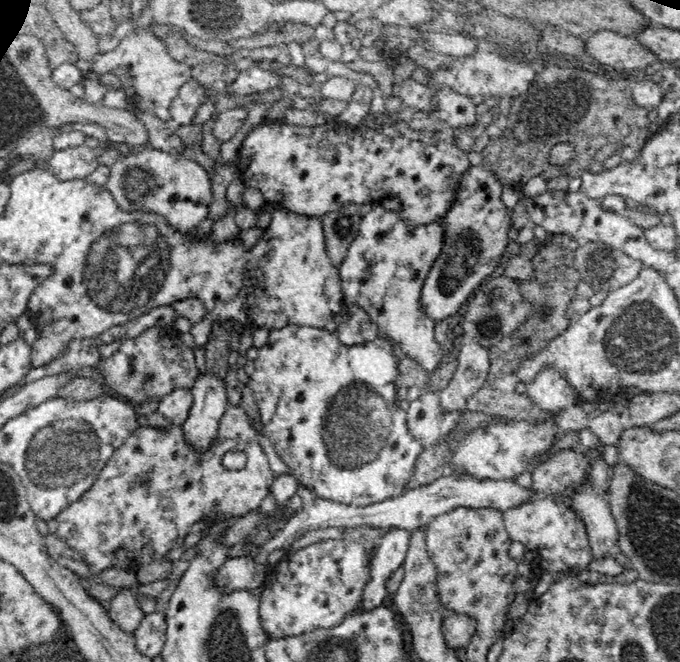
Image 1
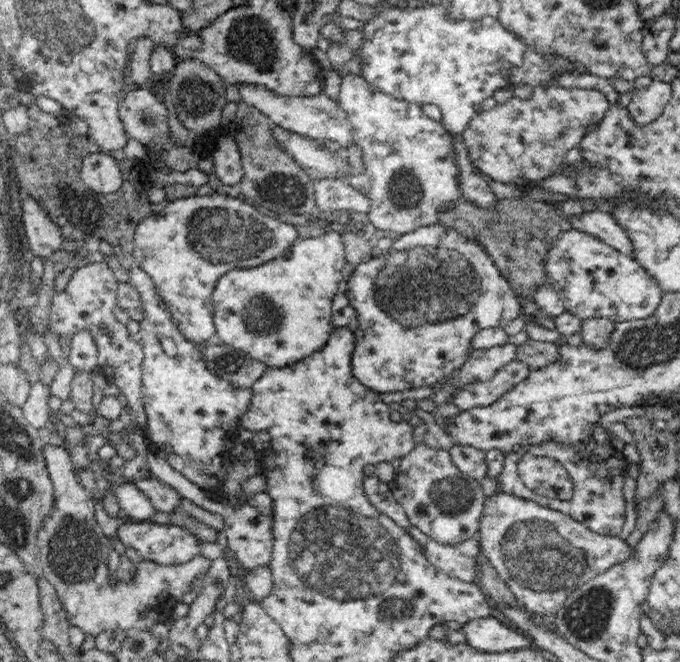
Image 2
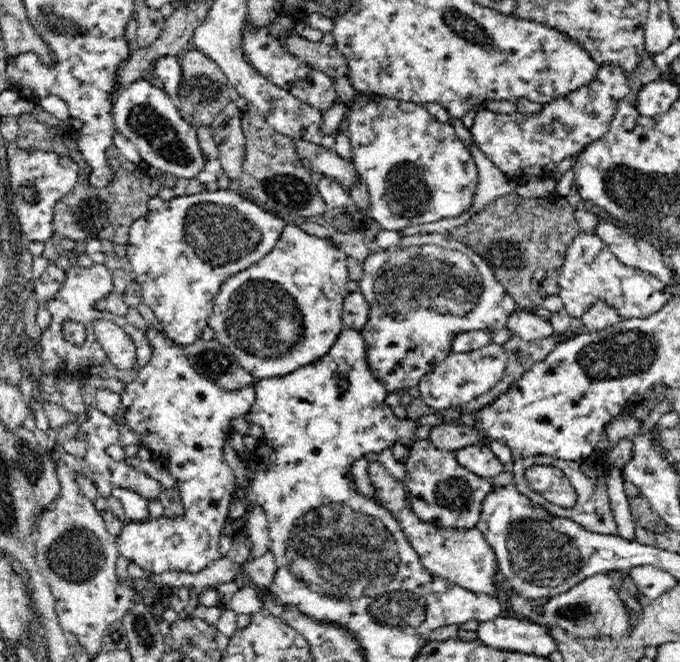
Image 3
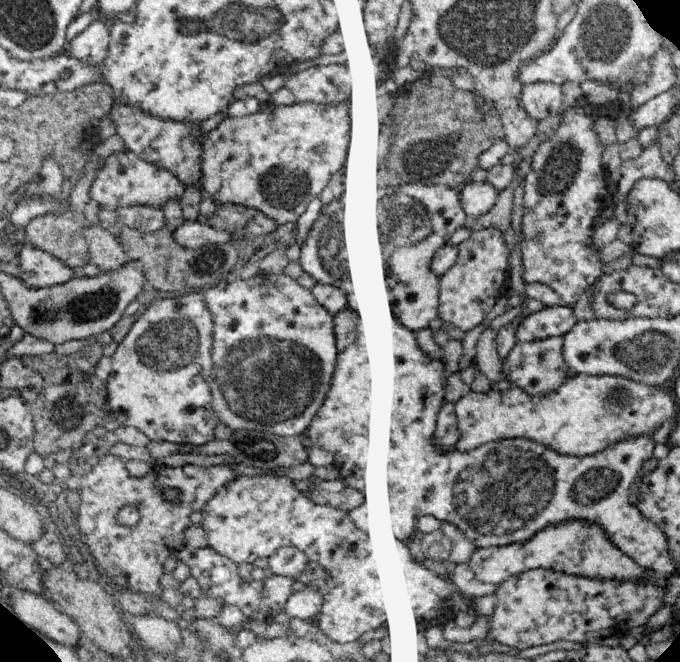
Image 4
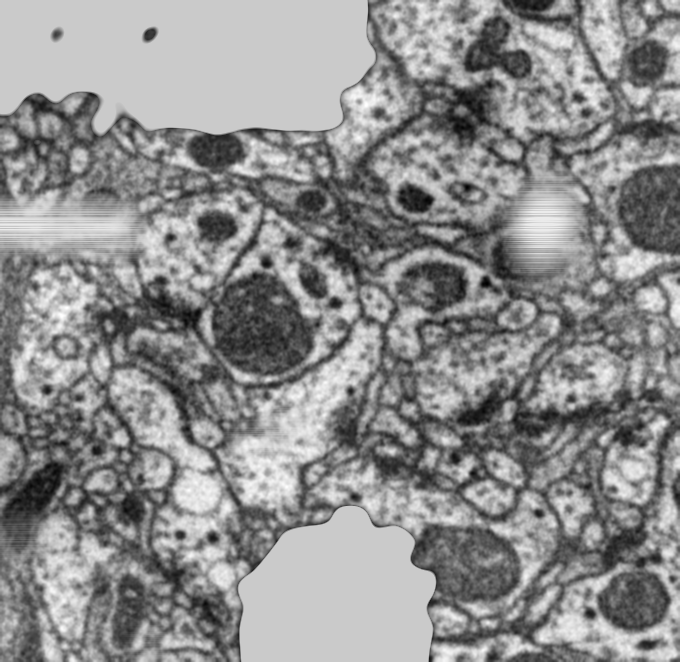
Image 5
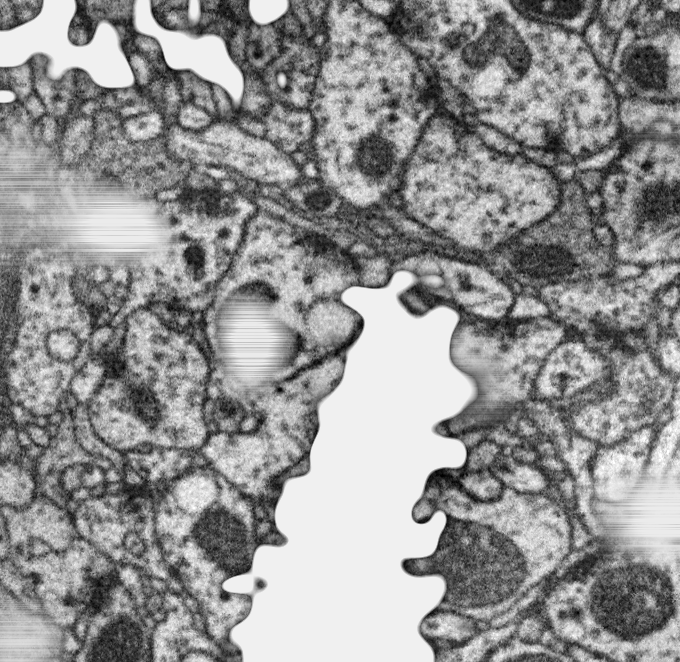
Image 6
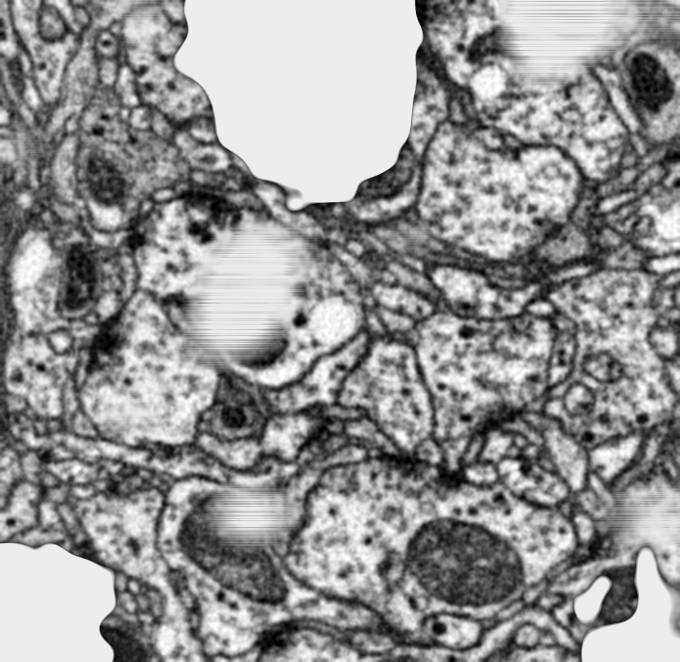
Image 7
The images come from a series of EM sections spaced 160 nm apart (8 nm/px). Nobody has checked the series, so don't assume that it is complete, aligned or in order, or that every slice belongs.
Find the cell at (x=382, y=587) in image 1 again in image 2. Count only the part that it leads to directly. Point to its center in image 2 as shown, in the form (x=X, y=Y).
(x=599, y=224)

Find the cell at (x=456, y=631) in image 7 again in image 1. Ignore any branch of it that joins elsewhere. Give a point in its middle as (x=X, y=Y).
(x=106, y=266)

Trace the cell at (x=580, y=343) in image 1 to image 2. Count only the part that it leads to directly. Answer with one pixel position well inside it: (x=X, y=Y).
(x=77, y=13)

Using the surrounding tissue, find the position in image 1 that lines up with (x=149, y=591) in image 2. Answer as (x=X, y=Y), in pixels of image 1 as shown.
(x=152, y=69)

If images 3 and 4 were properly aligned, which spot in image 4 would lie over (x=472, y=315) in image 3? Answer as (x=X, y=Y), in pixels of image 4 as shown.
(x=440, y=227)

